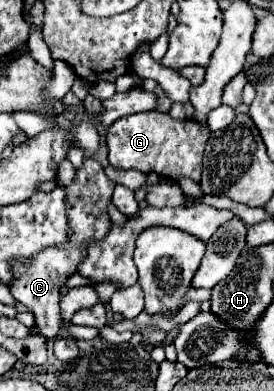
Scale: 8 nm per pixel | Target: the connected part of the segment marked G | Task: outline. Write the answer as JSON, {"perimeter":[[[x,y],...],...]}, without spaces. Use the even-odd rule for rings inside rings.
{"perimeter":[[[146,111],[118,119],[108,129],[108,161],[118,169],[138,169],[142,173],[156,173],[164,179],[190,177],[200,181],[202,155],[210,129],[194,119],[172,119],[170,113]]]}

